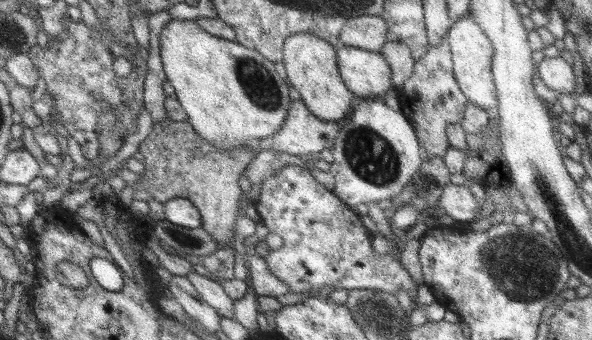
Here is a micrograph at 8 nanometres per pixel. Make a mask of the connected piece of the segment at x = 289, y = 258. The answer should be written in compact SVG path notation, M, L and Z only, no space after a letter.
M308 164L302 168L287 165L276 177L271 177L263 182L262 193L255 201L259 210L261 221L271 233L277 234L283 240L283 246L279 249L270 249L269 253L262 257L268 266L268 270L275 277L287 285L291 292L311 293L323 287L335 287L335 289L365 289L381 291L383 293L395 293L404 291L410 297L411 307L416 306L417 286L411 276L397 262L394 254L379 256L371 248L371 233L367 230L367 223L359 216L361 212L351 211L345 201L340 199L331 190L331 187L323 187L315 175L308 171Z

